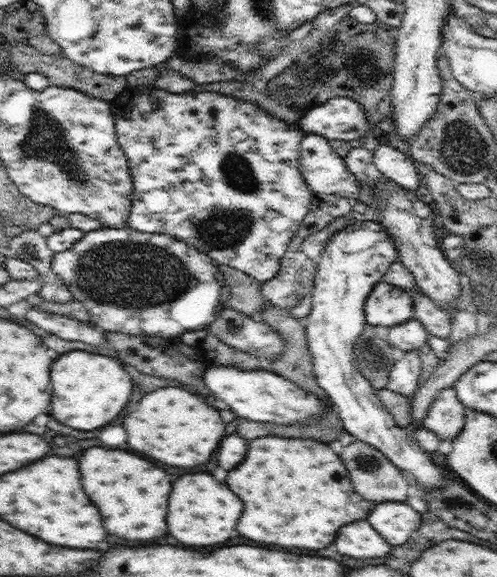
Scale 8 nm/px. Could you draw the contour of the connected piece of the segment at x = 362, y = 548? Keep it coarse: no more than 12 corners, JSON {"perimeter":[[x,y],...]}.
{"perimeter":[[368,521],[342,527],[334,543],[356,559],[384,557],[390,545]]}

